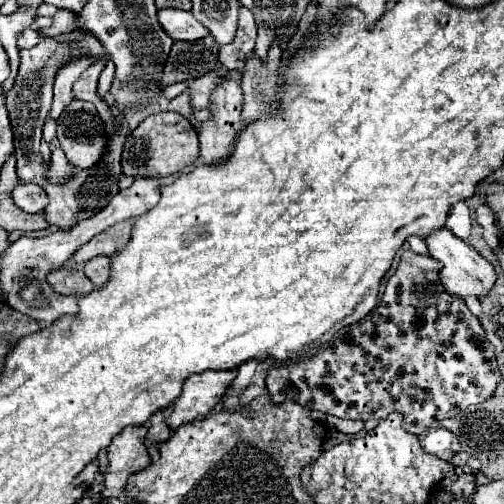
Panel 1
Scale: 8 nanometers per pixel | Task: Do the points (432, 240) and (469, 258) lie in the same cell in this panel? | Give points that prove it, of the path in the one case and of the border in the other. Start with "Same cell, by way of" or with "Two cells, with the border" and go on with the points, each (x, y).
Same cell, by way of (452, 246)

